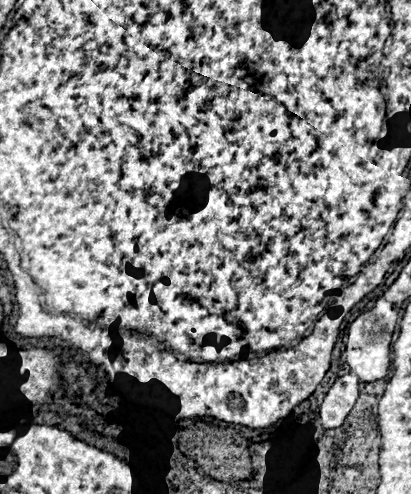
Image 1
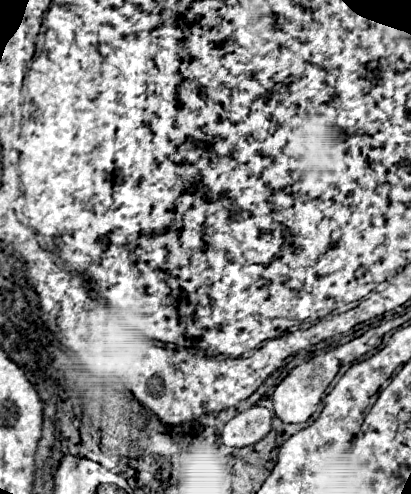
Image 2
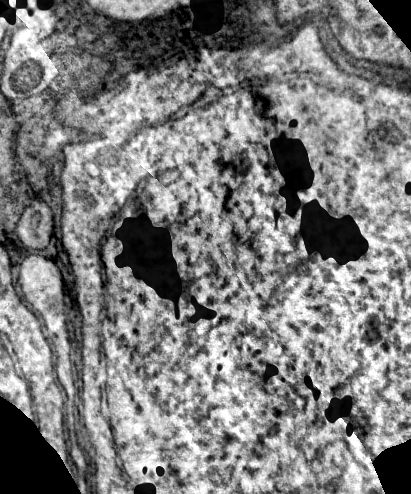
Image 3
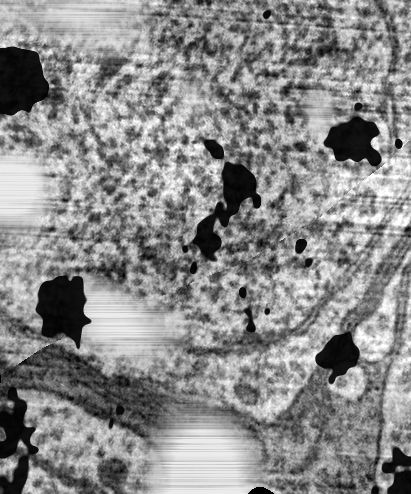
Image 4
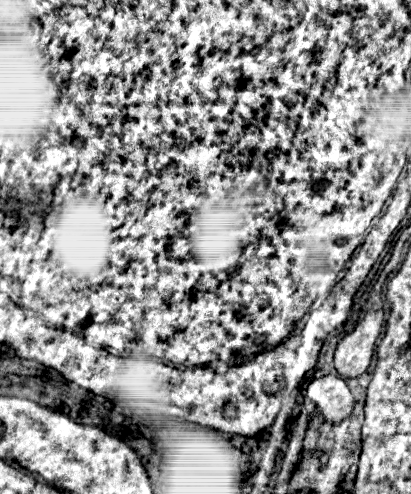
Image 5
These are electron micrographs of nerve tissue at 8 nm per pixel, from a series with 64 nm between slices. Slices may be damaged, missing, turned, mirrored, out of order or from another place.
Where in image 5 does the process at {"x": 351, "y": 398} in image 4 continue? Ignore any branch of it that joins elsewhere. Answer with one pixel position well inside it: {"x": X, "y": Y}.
{"x": 333, "y": 396}

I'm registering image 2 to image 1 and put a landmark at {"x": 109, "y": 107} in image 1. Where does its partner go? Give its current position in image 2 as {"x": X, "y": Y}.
{"x": 166, "y": 60}

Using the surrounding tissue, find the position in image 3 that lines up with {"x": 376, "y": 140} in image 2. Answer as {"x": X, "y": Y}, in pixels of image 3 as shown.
{"x": 242, "y": 463}

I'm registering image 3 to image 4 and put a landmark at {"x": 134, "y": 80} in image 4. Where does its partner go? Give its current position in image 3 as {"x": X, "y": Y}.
{"x": 347, "y": 335}

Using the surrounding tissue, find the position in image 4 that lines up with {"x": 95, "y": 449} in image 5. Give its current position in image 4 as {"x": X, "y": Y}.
{"x": 114, "y": 438}

